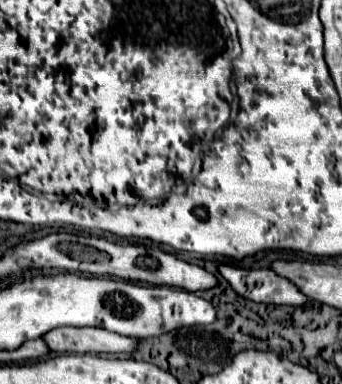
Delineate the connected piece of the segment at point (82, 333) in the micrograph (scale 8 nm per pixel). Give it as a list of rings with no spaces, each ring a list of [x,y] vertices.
[[[85,327],[53,329],[43,339],[55,353],[135,353],[135,347],[139,347],[133,337]]]

